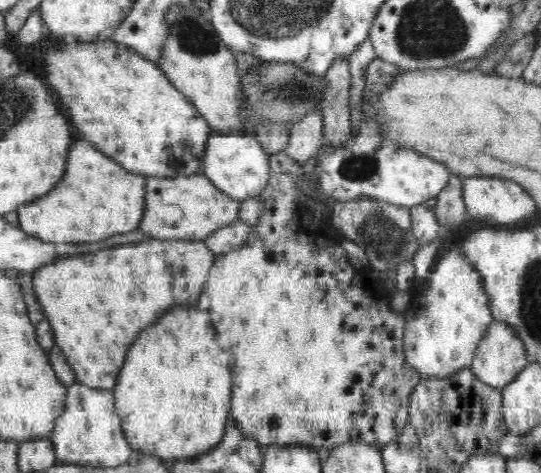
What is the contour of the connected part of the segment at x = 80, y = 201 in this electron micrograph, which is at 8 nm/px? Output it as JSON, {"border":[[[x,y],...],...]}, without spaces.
{"border":[[[86,140],[76,141],[72,165],[62,180],[40,201],[29,201],[16,210],[20,230],[50,243],[84,244],[138,230],[146,212],[145,176],[129,172],[100,153]]]}

